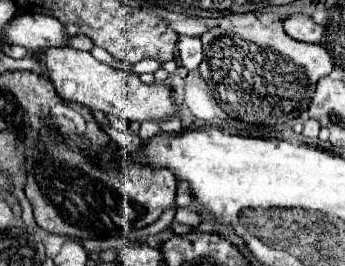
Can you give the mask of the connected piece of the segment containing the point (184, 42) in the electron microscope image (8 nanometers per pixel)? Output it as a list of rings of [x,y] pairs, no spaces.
[[[182,35],[178,39],[178,51],[180,51],[180,61],[186,69],[196,71],[200,61],[202,61],[202,43],[198,37],[186,37]]]

